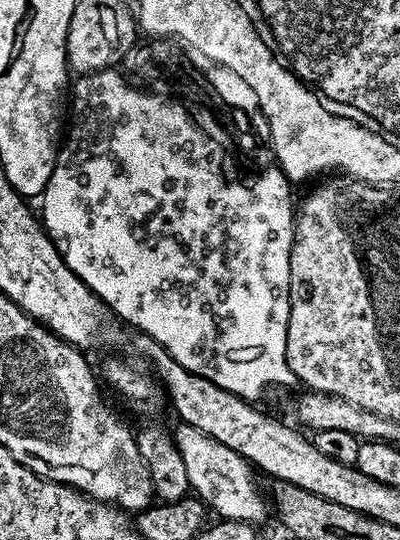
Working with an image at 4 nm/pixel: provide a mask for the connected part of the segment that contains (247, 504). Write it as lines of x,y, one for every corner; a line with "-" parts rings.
179,424
177,428
173,430
172,436
183,456
190,488
199,499
213,512
215,509
219,518
228,521
259,523
264,520
266,509
268,513
268,501
262,498
258,490
259,478
254,466
236,455
232,447
224,447
224,443
212,439
212,435
204,435
204,431
196,431
196,427

